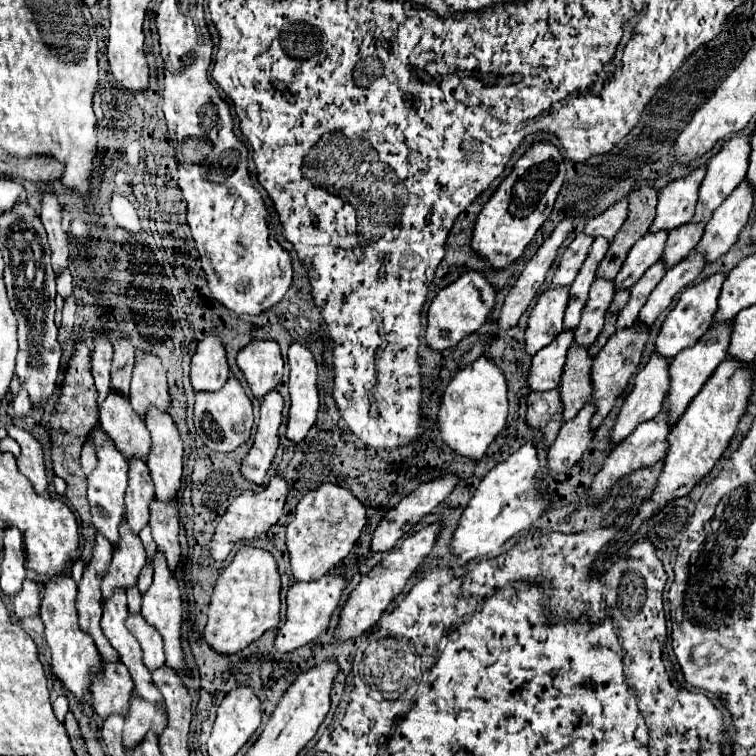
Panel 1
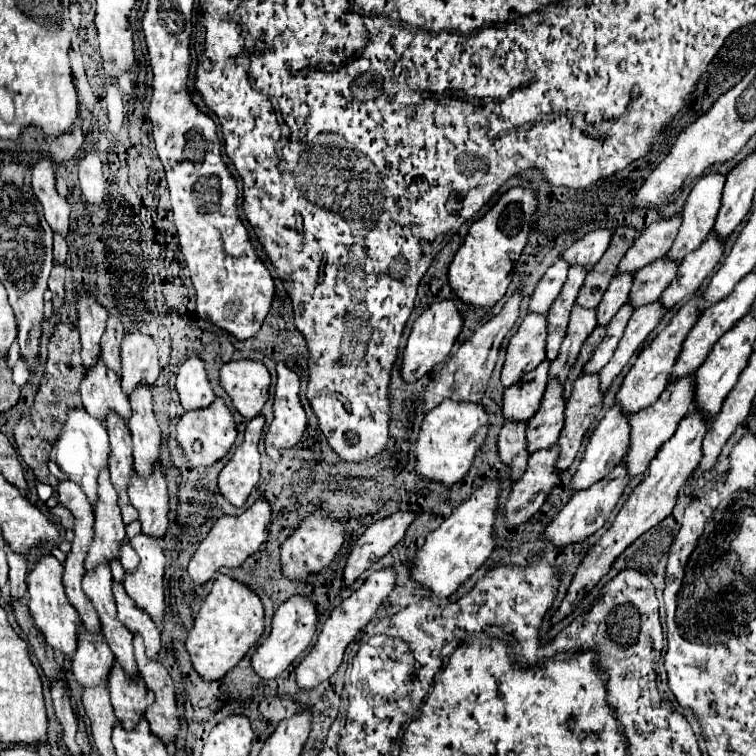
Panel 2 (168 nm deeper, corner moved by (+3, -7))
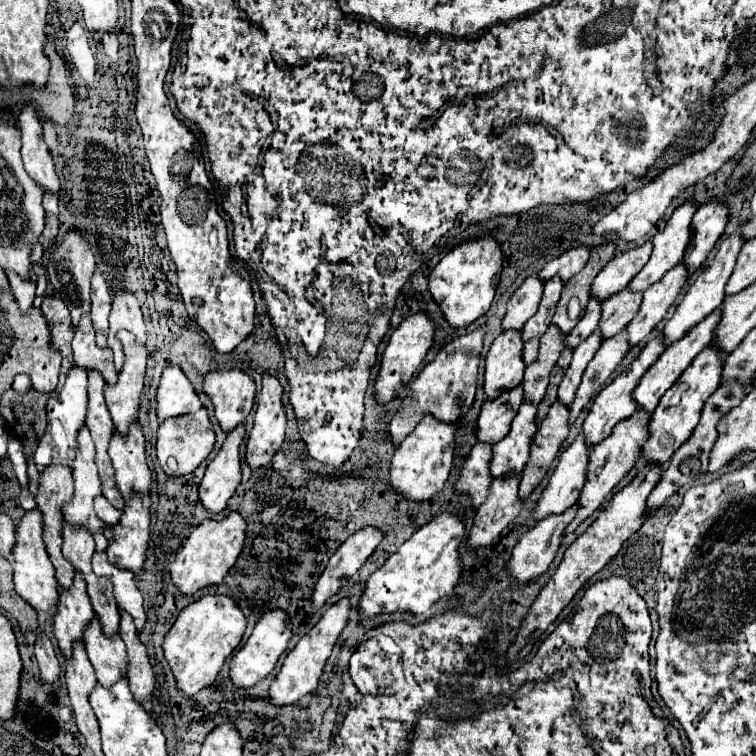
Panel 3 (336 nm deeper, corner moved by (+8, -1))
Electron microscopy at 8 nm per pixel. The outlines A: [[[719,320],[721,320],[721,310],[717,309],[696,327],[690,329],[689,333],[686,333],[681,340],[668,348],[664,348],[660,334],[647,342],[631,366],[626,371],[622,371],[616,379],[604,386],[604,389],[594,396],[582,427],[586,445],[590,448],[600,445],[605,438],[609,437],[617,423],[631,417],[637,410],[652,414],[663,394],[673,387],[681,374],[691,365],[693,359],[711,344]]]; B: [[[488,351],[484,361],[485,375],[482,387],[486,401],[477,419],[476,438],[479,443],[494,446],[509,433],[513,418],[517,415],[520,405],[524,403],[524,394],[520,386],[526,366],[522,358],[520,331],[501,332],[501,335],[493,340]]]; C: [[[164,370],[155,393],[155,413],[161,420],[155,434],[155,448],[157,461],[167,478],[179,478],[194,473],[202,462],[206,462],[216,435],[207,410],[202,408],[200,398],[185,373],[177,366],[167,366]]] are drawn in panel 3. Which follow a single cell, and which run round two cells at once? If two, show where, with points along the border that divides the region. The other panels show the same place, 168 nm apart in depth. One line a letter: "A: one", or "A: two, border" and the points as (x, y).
A: two, border (666, 348), (643, 373), (632, 391), (632, 398), (636, 402), (638, 409)
B: two, border (519, 387), (505, 390), (496, 398), (486, 400)
C: two, border (202, 408), (192, 413), (166, 418), (161, 422)

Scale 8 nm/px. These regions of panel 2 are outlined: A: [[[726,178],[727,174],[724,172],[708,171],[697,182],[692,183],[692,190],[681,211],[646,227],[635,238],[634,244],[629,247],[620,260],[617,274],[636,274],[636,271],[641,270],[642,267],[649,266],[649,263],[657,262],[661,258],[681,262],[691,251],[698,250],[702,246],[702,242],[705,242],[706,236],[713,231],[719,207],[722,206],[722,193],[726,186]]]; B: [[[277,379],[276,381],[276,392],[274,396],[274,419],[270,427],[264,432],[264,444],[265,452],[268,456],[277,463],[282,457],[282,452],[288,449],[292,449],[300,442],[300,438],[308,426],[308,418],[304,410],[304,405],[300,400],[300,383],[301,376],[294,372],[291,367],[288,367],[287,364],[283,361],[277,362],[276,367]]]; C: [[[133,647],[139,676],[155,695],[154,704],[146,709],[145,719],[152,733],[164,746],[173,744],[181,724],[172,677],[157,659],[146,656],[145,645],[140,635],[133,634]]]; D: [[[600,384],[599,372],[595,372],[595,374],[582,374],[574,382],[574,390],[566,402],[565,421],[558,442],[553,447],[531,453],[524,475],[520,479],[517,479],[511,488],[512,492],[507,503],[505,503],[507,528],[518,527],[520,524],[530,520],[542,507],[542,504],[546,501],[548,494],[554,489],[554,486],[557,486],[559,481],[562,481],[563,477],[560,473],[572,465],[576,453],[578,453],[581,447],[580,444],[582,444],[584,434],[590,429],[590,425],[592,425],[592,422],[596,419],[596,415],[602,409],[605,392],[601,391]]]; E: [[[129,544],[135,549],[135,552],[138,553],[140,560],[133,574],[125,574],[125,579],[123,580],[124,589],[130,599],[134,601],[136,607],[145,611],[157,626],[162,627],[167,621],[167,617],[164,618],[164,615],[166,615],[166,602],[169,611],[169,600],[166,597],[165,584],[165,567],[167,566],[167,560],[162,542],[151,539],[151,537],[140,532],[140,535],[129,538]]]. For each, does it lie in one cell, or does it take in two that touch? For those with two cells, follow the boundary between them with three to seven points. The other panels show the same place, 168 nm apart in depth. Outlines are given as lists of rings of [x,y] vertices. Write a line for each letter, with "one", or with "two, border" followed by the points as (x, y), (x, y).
A: two, border (681, 210), (682, 218), (677, 233), (665, 253), (665, 257)
B: one
C: one
D: two, border (558, 442), (558, 458), (555, 465), (560, 472)
E: one

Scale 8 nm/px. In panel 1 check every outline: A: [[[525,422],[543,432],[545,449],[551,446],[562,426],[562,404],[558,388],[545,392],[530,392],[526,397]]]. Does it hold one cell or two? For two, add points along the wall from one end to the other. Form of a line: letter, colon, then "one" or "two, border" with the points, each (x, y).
A: one

